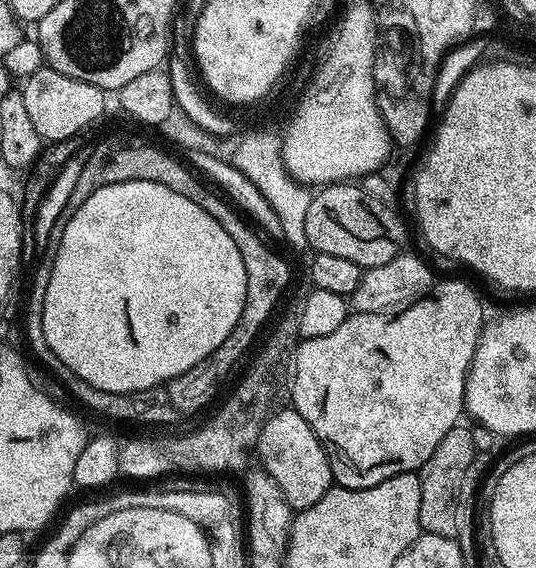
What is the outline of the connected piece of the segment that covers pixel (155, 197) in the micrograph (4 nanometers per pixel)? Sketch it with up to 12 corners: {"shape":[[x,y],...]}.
{"shape":[[154,181],[70,217],[46,345],[86,385],[167,384],[230,337],[238,245]]}

